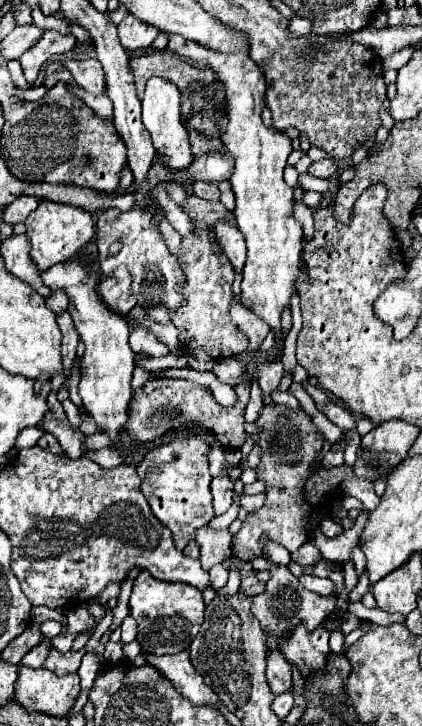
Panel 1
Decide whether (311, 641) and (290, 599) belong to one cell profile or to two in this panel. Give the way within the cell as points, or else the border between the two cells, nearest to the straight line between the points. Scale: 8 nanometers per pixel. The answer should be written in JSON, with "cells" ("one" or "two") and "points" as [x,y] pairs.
{"cells":"two","points":[[279,647],[280,639],[292,631],[293,628],[296,628],[297,624],[305,624],[307,630],[310,631],[322,625]]}

